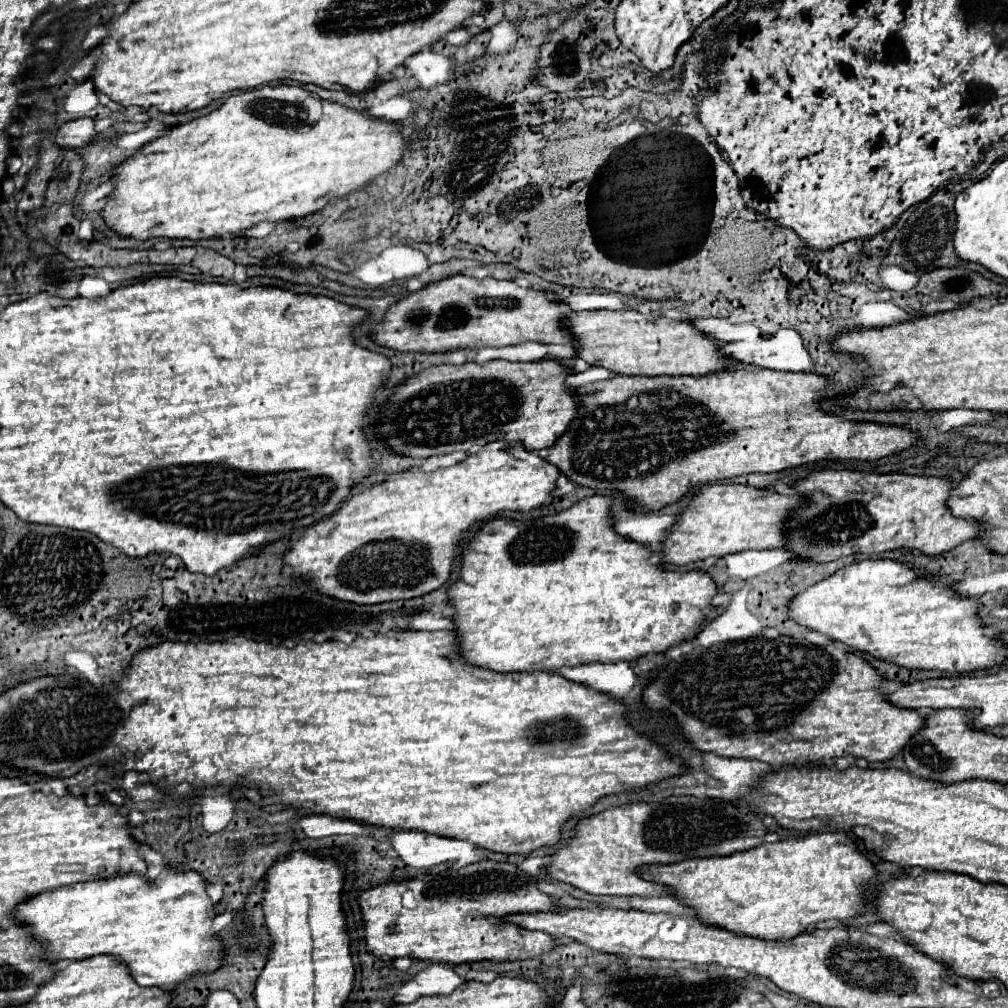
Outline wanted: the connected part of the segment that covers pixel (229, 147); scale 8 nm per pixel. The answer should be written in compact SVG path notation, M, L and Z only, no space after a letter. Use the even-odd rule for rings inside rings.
M263 86L263 88L255 88L255 90L247 90L247 92L241 92L241 94L233 94L233 96L229 96L229 98L227 98L217 110L213 110L213 112L209 112L209 114L205 114L205 116L199 116L199 118L195 118L195 120L191 120L191 122L185 122L185 124L173 126L173 128L171 128L169 132L165 132L163 136L159 136L159 138L147 142L145 146L141 146L139 150L135 150L131 156L127 156L127 158L125 158L125 160L113 170L113 174L111 174L111 180L115 180L115 184L113 184L113 192L111 192L111 202L107 202L107 204L103 206L101 216L103 216L105 224L107 224L111 230L115 230L119 236L123 236L123 238L135 238L135 240L149 240L149 238L189 238L189 240L201 240L201 238L213 238L213 236L219 238L219 236L225 236L225 234L237 234L237 232L247 230L247 228L251 228L251 226L255 226L255 224L259 224L259 222L291 220L291 218L301 218L301 216L313 214L313 212L321 210L329 200L343 198L343 196L347 196L347 194L353 192L353 190L361 190L361 188L363 188L365 184L369 184L375 176L379 176L379 174L383 174L383 172L395 168L395 166L399 164L399 160L401 160L403 150L405 150L405 138L401 138L401 136L397 134L397 126L395 126L393 122L375 122L373 118L365 116L363 112L349 110L349 108L345 108L345 106L339 106L339 104L333 104L333 102L327 102L327 100L321 100L317 94L307 92L307 90L299 88L299 86L275 86L275 88L271 88L271 86Z

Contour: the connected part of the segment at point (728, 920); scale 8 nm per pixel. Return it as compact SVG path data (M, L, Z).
M815 832L759 844L731 856L649 864L641 866L639 874L643 880L671 888L671 896L683 900L707 924L719 924L719 928L739 932L741 936L787 940L811 930L819 920L859 916L865 906L861 886L875 876L875 866L845 834Z

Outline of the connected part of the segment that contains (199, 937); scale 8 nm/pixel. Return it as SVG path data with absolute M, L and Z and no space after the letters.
M165 868L155 884L147 882L147 878L141 874L125 874L41 892L19 902L13 918L17 924L23 924L31 930L33 938L45 948L45 960L49 962L83 960L99 954L111 954L129 968L129 974L137 984L171 988L173 984L195 974L209 974L221 964L221 942L217 936L209 938L213 922L209 914L215 910L215 906L207 896L205 886L207 884L199 872L177 872L173 868Z

